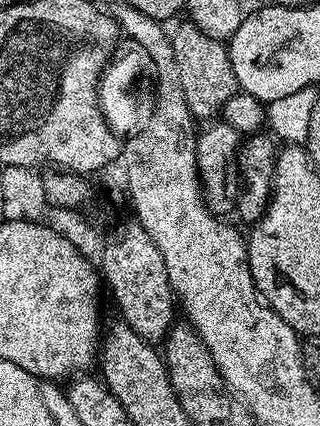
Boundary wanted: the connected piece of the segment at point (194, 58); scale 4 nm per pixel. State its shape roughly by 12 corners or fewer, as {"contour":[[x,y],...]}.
{"contour":[[181,21],[170,36],[193,117],[240,89],[225,42]]}

